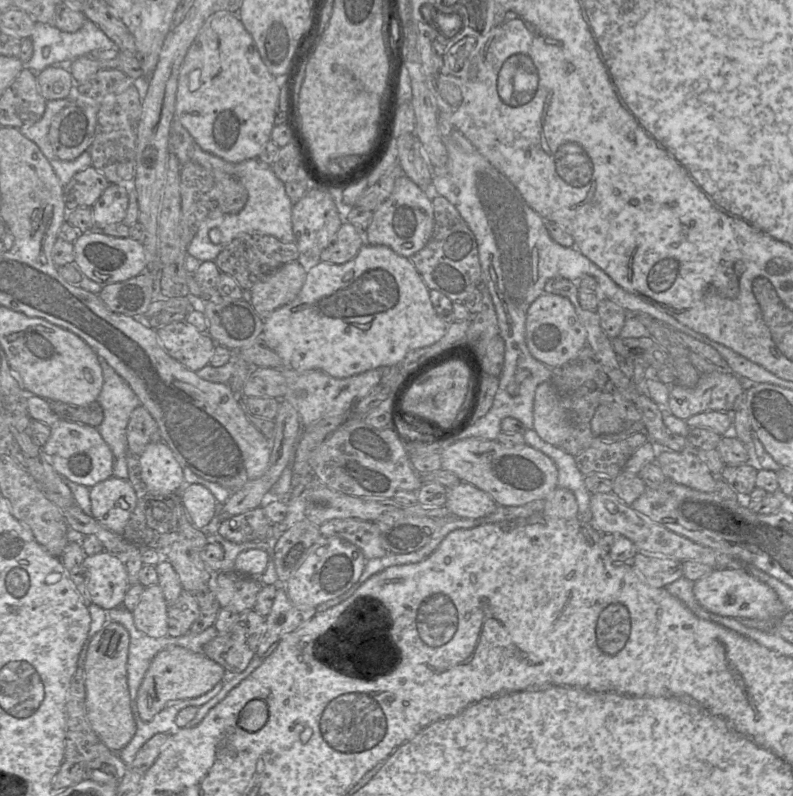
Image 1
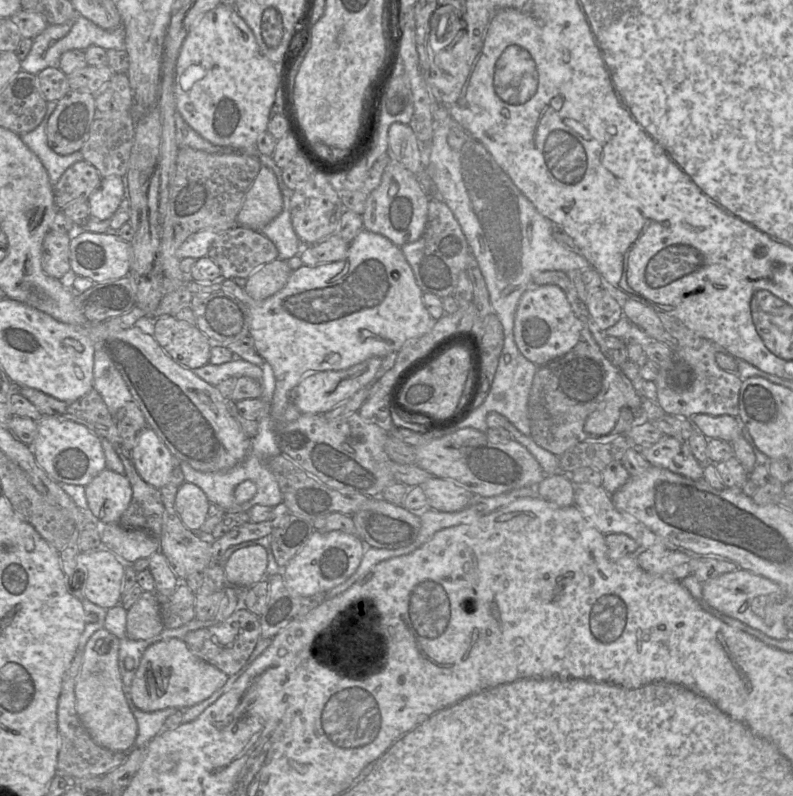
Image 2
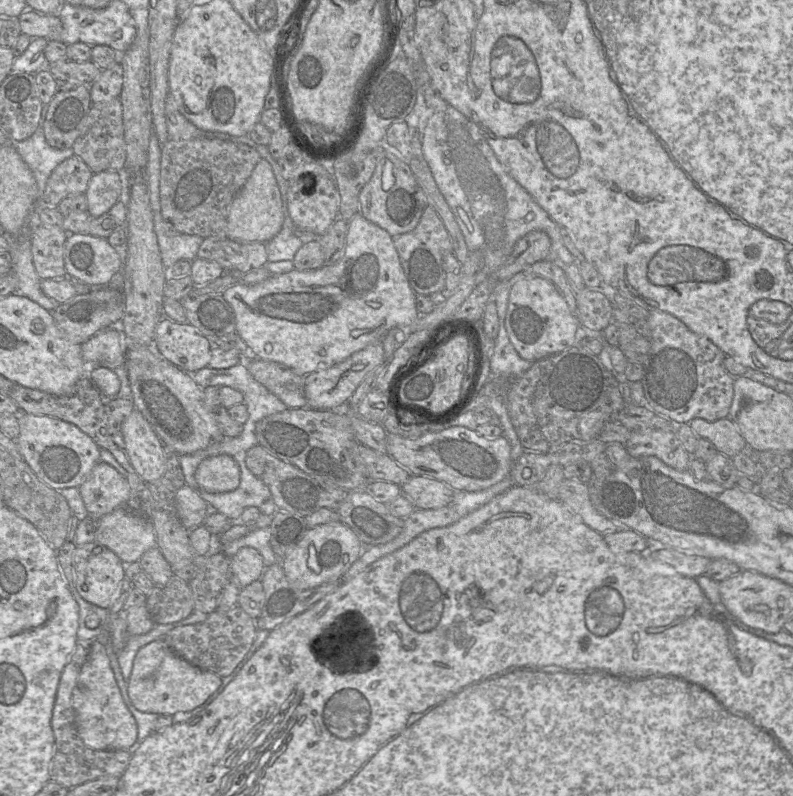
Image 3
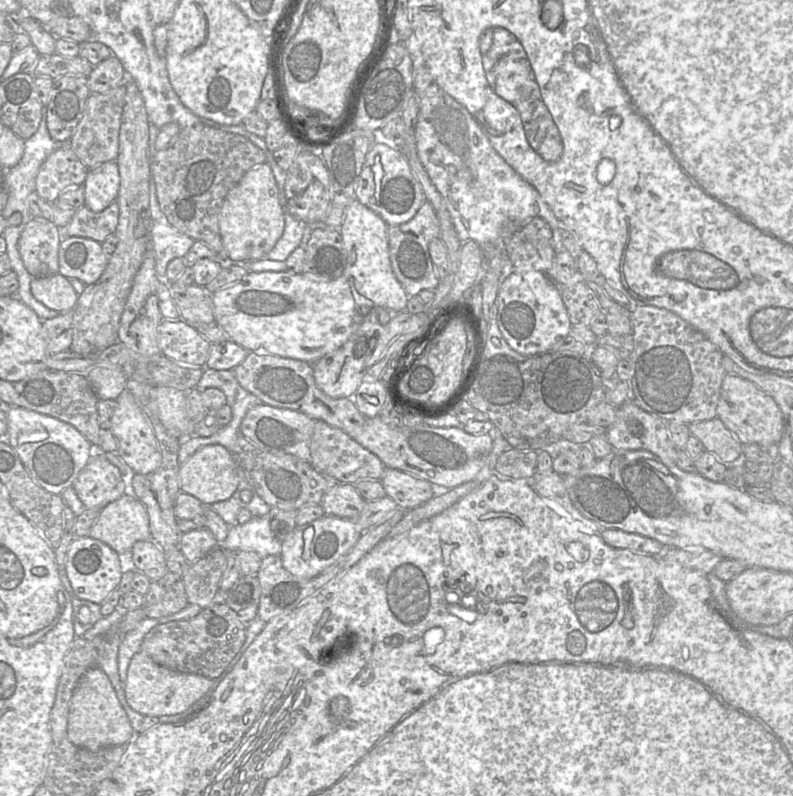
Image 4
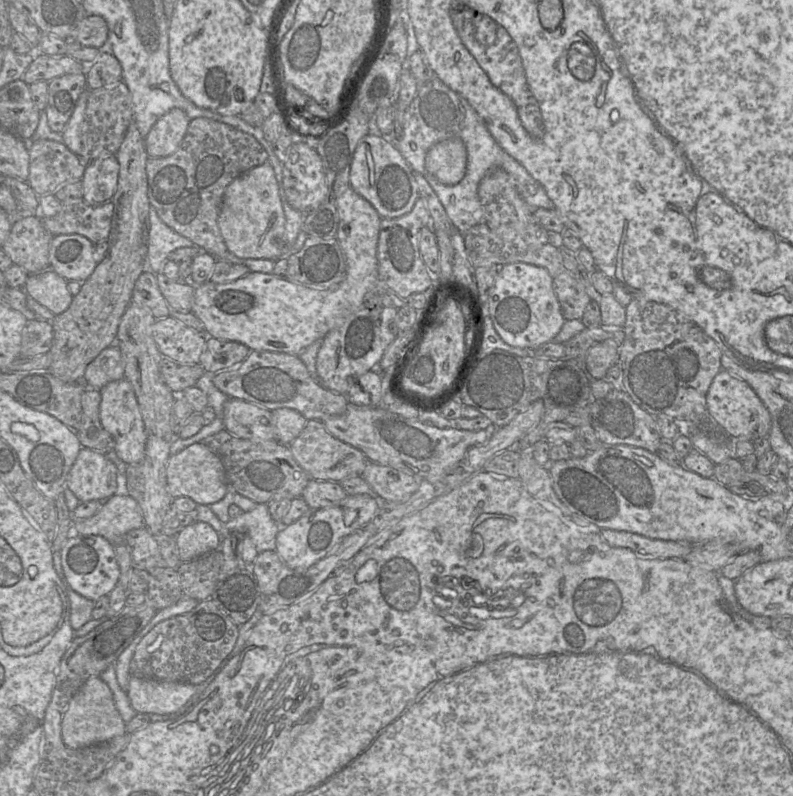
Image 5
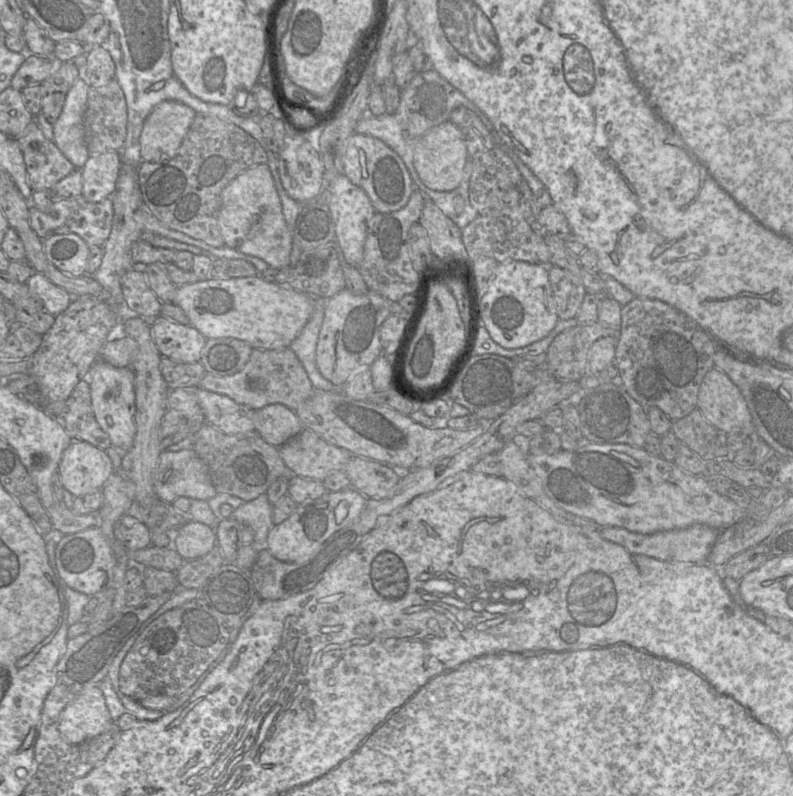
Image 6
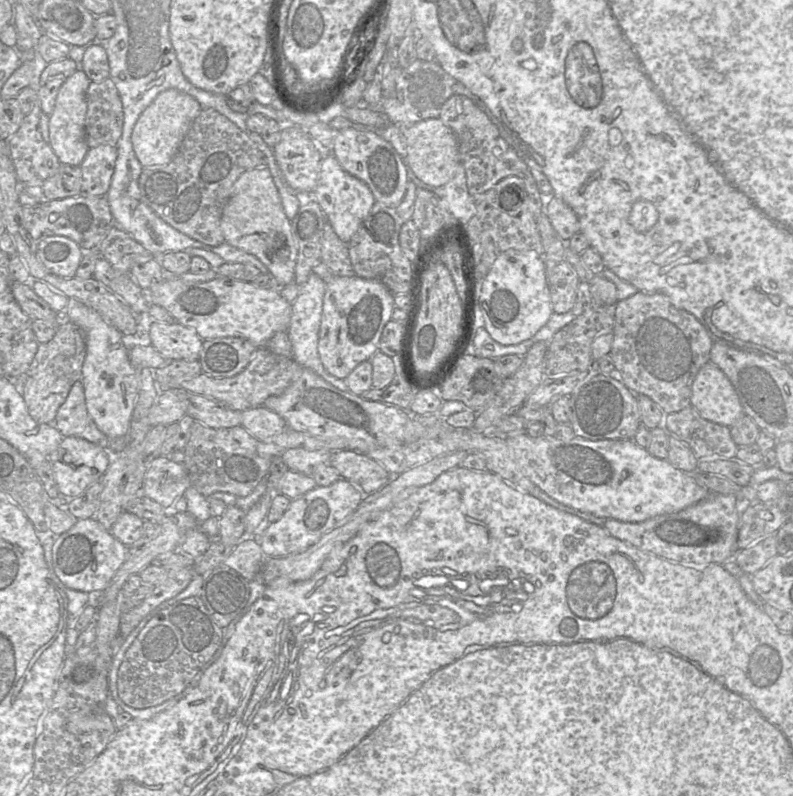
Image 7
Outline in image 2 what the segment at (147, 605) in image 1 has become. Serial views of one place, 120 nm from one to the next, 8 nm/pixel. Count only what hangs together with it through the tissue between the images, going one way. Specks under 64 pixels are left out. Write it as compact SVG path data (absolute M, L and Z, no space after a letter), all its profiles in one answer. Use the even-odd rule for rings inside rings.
M143 591L127 610L126 637L130 640L147 640L164 629L156 592Z

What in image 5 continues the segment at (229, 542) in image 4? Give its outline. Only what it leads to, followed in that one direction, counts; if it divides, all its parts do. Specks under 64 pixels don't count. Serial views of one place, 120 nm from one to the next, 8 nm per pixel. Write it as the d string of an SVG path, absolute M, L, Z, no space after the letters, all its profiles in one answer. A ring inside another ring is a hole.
M259 503L253 510L243 512L226 523L227 533L250 537L258 553L276 550L276 536L280 527L272 519L267 505Z

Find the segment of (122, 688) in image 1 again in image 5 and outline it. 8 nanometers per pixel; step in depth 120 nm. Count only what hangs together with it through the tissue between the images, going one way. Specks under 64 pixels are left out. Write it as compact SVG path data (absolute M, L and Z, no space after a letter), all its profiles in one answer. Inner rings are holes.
M92 677L76 691L62 719L62 740L69 748L83 748L101 743L126 732L126 725L115 705L113 693L100 678Z

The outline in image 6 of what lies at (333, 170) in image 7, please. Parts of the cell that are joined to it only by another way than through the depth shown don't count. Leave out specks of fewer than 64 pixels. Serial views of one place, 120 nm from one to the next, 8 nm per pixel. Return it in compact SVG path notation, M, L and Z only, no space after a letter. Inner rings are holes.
M344 173L330 181L328 190L330 192L329 209L335 224L335 244L342 254L343 260L358 267L363 259L369 222L376 211L366 192L354 185Z

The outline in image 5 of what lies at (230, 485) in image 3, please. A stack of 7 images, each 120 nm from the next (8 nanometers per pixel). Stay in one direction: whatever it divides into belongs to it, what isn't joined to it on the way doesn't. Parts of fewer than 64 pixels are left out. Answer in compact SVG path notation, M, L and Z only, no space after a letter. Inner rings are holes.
M198 442L171 455L166 468L167 491L175 499L189 497L197 504L212 505L224 498L230 489L220 457L205 443Z

